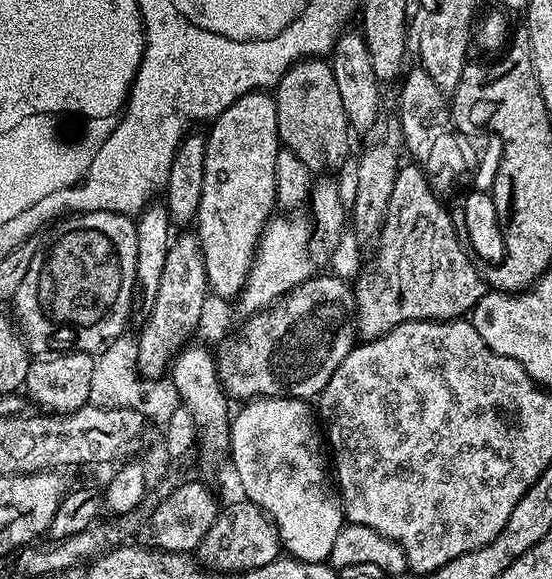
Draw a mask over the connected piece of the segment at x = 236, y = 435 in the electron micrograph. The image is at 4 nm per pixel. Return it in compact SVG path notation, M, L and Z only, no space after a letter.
M261 398L248 401L239 411L234 411L231 419L231 449L229 451L229 462L235 465L235 474L239 477L239 482L243 485L246 501L257 504L265 513L267 517L274 522L277 532L279 533L279 541L282 549L286 551L290 557L295 558L299 562L324 562L330 559L333 552L333 544L337 541L337 532L341 532L341 528L345 524L345 515L343 513L342 505L337 501L337 490L333 485L332 479L329 477L329 462L319 455L319 442L321 446L321 434L315 426L311 423L311 414L313 418L313 410L310 405L305 404L302 398Z

